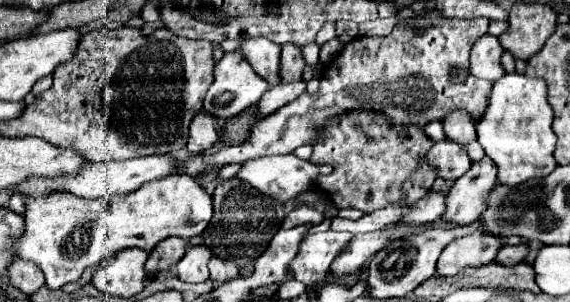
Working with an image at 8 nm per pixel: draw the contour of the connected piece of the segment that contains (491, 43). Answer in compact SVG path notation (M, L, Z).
M487 33L473 43L469 71L475 77L487 79L487 81L497 81L505 73L505 69L501 65L501 55L503 55L503 47L499 43L499 37Z

